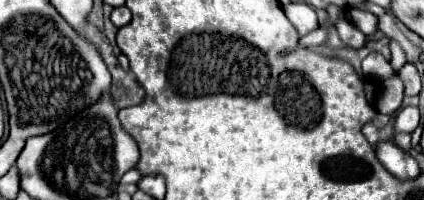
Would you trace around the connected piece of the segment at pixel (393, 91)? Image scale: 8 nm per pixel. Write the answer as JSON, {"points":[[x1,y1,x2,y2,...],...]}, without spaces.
{"points":[[393,76,391,80,383,82,383,92,377,102,377,110,381,114,391,116,401,108,401,102,403,102,403,82,399,80,399,76]]}

